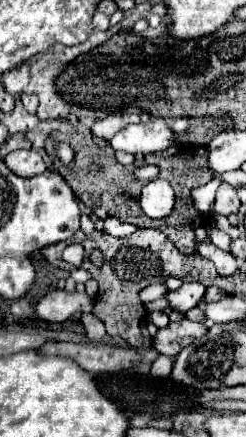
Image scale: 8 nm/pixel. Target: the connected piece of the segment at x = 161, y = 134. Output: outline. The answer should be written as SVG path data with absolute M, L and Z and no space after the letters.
M151 119L147 123L137 123L121 129L113 139L111 147L133 155L149 155L165 151L173 143L173 133L165 119Z

